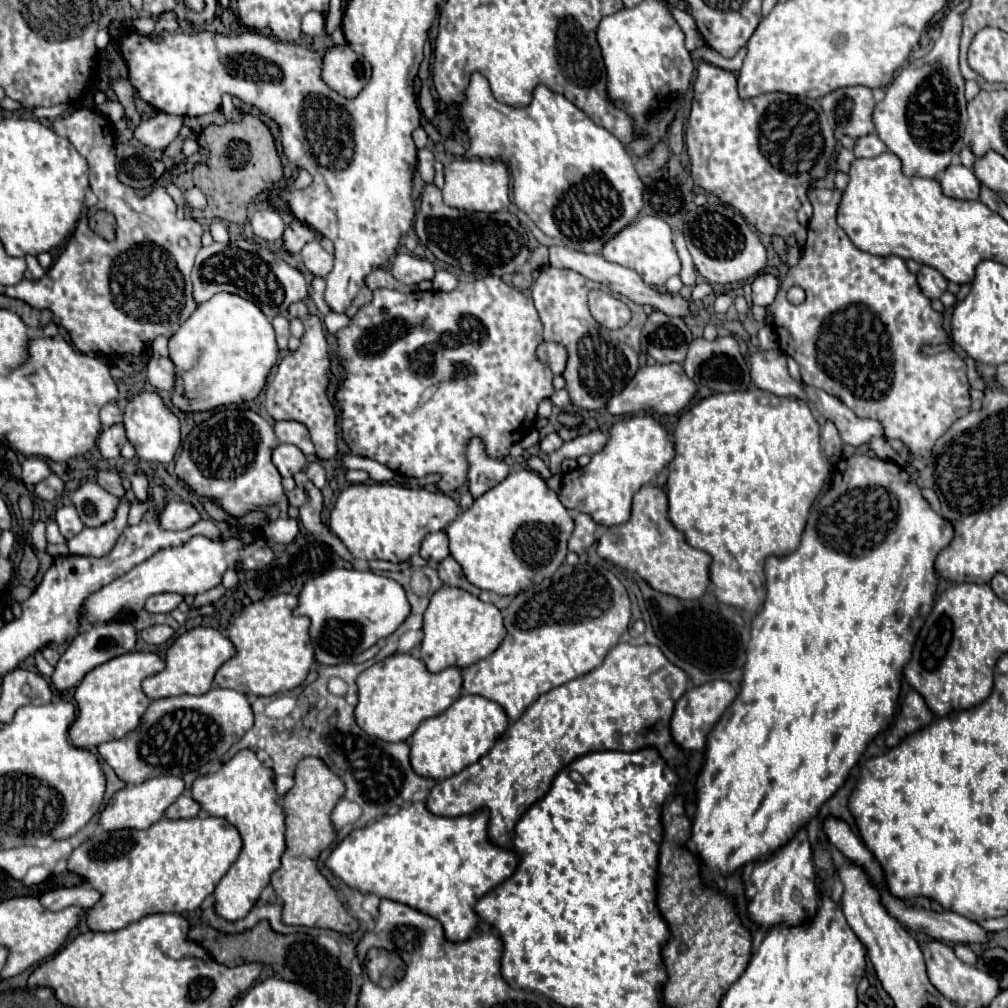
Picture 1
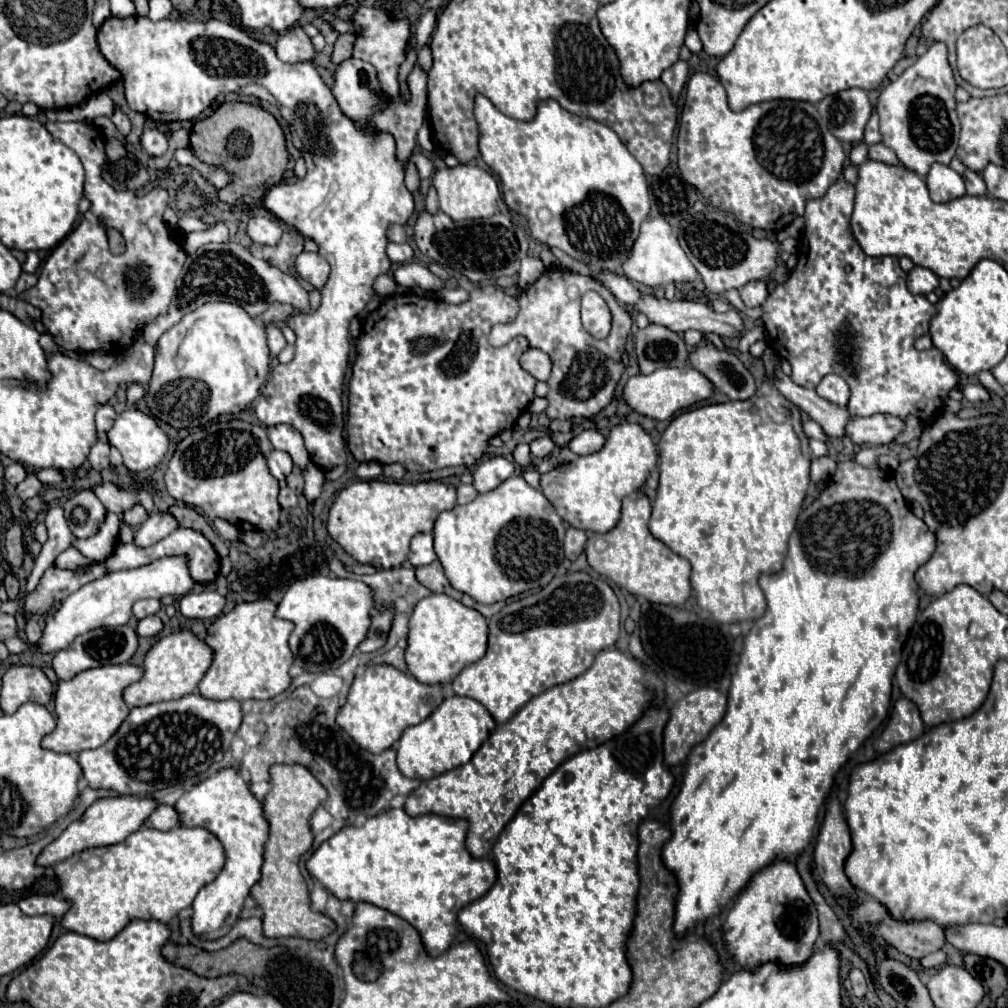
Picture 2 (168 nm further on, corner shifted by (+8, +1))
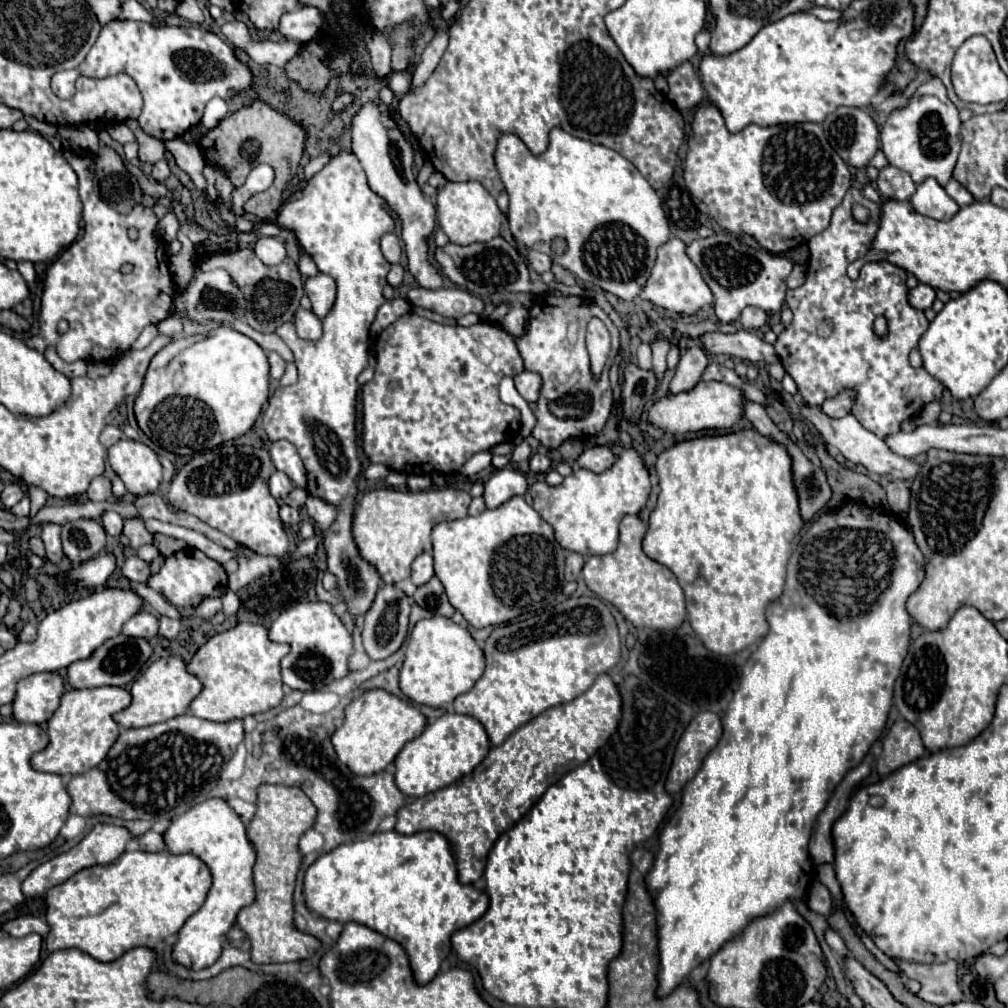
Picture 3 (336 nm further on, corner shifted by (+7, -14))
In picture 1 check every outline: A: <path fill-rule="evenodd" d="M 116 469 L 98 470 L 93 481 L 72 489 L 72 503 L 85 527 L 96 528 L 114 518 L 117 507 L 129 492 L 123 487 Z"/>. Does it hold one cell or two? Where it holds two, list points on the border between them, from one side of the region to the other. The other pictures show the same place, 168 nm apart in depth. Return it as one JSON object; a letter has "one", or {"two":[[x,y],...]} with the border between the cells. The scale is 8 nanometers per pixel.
{"A":{"two":[[93,480],[105,490],[121,499]]}}

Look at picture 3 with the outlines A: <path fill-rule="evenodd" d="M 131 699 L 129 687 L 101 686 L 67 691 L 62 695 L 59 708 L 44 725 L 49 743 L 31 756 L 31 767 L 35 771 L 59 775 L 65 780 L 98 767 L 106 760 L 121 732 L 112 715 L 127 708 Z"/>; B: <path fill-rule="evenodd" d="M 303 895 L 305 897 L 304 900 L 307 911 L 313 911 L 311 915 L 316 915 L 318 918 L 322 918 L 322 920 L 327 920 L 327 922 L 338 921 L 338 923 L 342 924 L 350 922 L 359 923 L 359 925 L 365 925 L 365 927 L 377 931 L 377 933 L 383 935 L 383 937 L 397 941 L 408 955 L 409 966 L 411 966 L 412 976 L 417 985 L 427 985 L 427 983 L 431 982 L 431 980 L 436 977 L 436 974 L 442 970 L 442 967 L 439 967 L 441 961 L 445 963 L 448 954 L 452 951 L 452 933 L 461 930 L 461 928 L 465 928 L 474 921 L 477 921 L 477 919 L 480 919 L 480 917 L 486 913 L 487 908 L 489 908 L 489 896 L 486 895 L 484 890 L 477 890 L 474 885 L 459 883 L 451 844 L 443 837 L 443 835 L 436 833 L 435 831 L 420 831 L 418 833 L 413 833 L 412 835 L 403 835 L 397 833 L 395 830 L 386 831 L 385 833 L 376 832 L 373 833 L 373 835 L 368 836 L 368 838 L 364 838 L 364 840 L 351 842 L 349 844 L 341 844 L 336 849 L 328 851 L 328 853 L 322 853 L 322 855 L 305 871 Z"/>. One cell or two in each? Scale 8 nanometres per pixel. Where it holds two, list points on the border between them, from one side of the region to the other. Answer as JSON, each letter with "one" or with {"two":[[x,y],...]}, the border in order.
{"A":"one","B":"one"}

